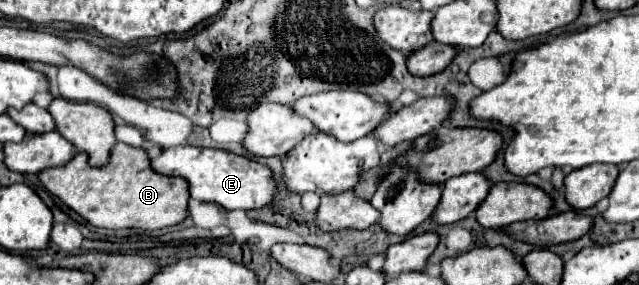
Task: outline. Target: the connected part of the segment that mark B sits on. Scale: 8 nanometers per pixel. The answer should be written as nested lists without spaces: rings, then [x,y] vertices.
[[[122,142],[110,150],[106,166],[92,168],[88,166],[88,156],[76,152],[68,164],[42,170],[38,178],[48,192],[58,196],[70,210],[78,212],[96,228],[158,230],[180,224],[188,216],[188,186],[184,186],[184,180],[152,172],[148,154],[142,148]]]

